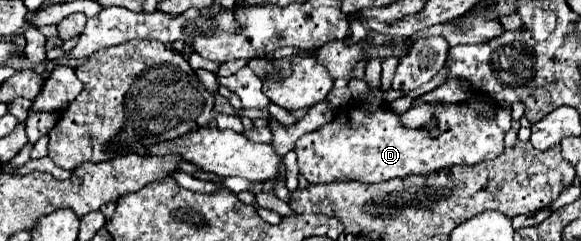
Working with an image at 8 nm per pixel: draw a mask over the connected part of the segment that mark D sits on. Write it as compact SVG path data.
M362 103L340 111L326 127L304 134L296 141L296 155L300 173L308 183L332 183L332 181L362 181L362 183L380 183L394 177L406 175L428 175L450 165L474 165L480 161L496 159L504 151L504 131L496 125L494 119L478 115L480 111L462 105L462 103L434 103L434 119L438 123L438 137L430 137L428 129L406 129L400 123L400 117L384 105L372 113Z

